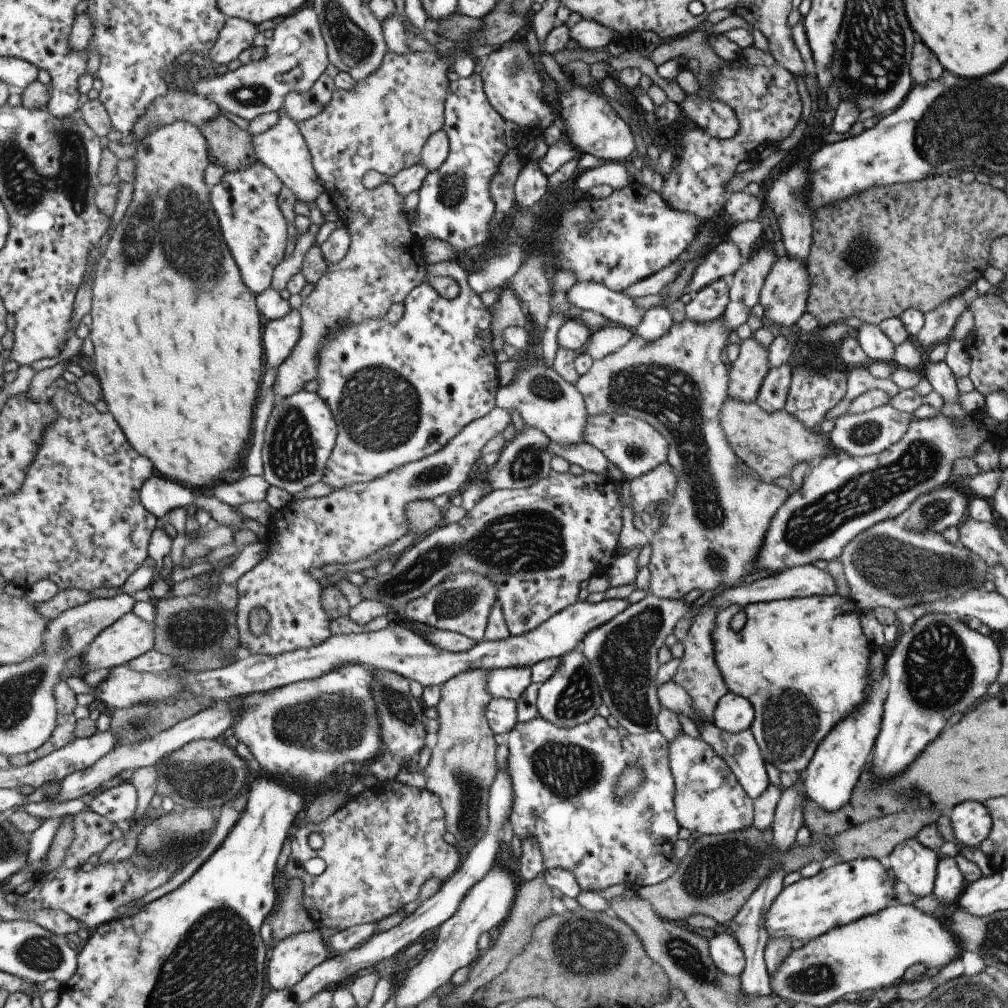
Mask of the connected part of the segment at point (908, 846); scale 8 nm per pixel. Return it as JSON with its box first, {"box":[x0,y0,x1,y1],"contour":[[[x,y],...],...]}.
{"box":[884,837,936,897],"contour":[[[913,837],[896,844],[884,863],[895,880],[903,882],[909,888],[910,894],[923,897],[932,892],[936,859],[934,850]]]}

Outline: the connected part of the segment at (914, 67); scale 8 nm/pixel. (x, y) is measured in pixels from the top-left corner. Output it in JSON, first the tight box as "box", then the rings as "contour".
{"box":[908,42,944,84],"contour":[[[921,42],[913,45],[908,73],[912,84],[925,84],[941,76],[944,68],[939,64],[935,55]]]}

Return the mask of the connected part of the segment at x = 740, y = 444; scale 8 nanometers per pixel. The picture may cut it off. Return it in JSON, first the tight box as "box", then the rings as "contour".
{"box":[717,395,833,483],"contour":[[[726,395],[717,418],[733,452],[764,483],[772,482],[781,475],[789,477],[791,468],[799,462],[809,462],[812,465],[827,452],[833,451],[827,435],[803,428],[801,423],[784,409],[774,413],[765,412],[754,400],[744,403]]]}

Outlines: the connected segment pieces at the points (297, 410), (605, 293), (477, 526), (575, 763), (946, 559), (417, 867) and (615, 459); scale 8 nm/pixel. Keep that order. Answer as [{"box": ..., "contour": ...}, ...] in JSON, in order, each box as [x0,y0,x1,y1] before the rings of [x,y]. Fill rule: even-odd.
[{"box":[260,390,336,498],"contour":[[[301,390],[275,400],[267,418],[260,452],[265,482],[286,490],[292,498],[309,485],[319,483],[336,434],[331,409],[316,392]]]},{"box":[565,282,645,331],"contour":[[[594,282],[573,283],[565,291],[565,298],[579,310],[600,314],[611,324],[621,325],[632,331],[640,324],[645,312],[635,306],[629,295],[610,291]]]},{"box":[355,469,623,636],"contour":[[[550,469],[545,478],[538,480],[535,484],[523,487],[520,489],[495,489],[488,494],[485,493],[477,504],[470,508],[463,518],[457,522],[439,526],[435,530],[421,536],[415,543],[403,550],[396,558],[393,559],[393,566],[386,575],[376,575],[374,578],[366,578],[365,583],[360,587],[355,586],[358,590],[358,596],[361,601],[377,601],[386,606],[390,612],[397,615],[402,614],[403,608],[412,600],[427,594],[433,587],[436,587],[445,577],[469,571],[470,573],[486,578],[493,586],[496,592],[496,598],[500,604],[502,615],[510,635],[519,636],[532,631],[539,624],[545,622],[550,616],[557,614],[569,605],[577,601],[577,594],[579,594],[579,584],[583,580],[590,578],[595,570],[595,560],[606,562],[612,560],[615,552],[615,544],[618,541],[618,534],[620,528],[623,526],[621,518],[622,501],[617,494],[618,486],[615,480],[611,480],[609,476],[603,476],[601,473],[594,473],[583,471],[583,474],[574,476],[567,471],[558,473]]]},{"box":[506,714,680,891],"contour":[[[598,714],[591,717],[585,724],[577,725],[573,728],[559,728],[554,724],[543,720],[539,715],[525,722],[516,722],[516,725],[507,733],[506,745],[508,748],[507,768],[508,779],[512,790],[512,803],[510,808],[511,830],[509,835],[517,836],[520,840],[527,835],[533,835],[537,839],[542,854],[542,863],[545,871],[553,867],[561,867],[573,873],[579,888],[582,890],[600,891],[607,886],[617,886],[624,884],[627,888],[637,891],[642,886],[657,884],[666,878],[669,878],[675,871],[678,861],[673,856],[673,842],[677,839],[677,830],[680,826],[677,824],[674,815],[674,786],[672,774],[668,765],[668,742],[659,731],[651,731],[642,735],[620,736],[614,728],[605,723],[605,719]],[[635,763],[644,776],[640,784],[625,795],[615,795],[612,791],[618,783],[621,771],[626,766]]]},{"box":[836,516,992,611],"contour":[[[900,516],[889,517],[873,524],[845,544],[841,554],[836,558],[843,567],[847,596],[860,610],[883,607],[897,611],[901,608],[909,609],[914,605],[932,603],[948,596],[957,598],[971,589],[983,590],[985,574],[991,574],[992,567],[982,558],[959,542],[951,543],[943,539],[941,533],[931,529],[908,529],[901,524],[903,520]]]},{"box":[285,779,463,929],"contour":[[[395,779],[379,781],[351,796],[325,820],[316,823],[299,820],[294,825],[295,832],[289,839],[291,852],[285,864],[285,878],[297,877],[303,881],[301,902],[317,929],[346,929],[374,923],[394,912],[400,912],[407,902],[417,899],[419,887],[425,880],[437,878],[443,884],[463,860],[462,852],[441,837],[446,828],[444,812],[437,795],[427,789],[404,785]],[[310,832],[320,834],[323,839],[323,845],[318,850],[312,850],[306,843]],[[314,856],[325,862],[325,869],[319,875],[309,875],[303,869],[302,863]]]},{"box":[582,415,668,481],"contour":[[[587,415],[582,438],[585,443],[600,450],[629,481],[665,461],[668,451],[665,439],[650,424],[627,415]]]}]

